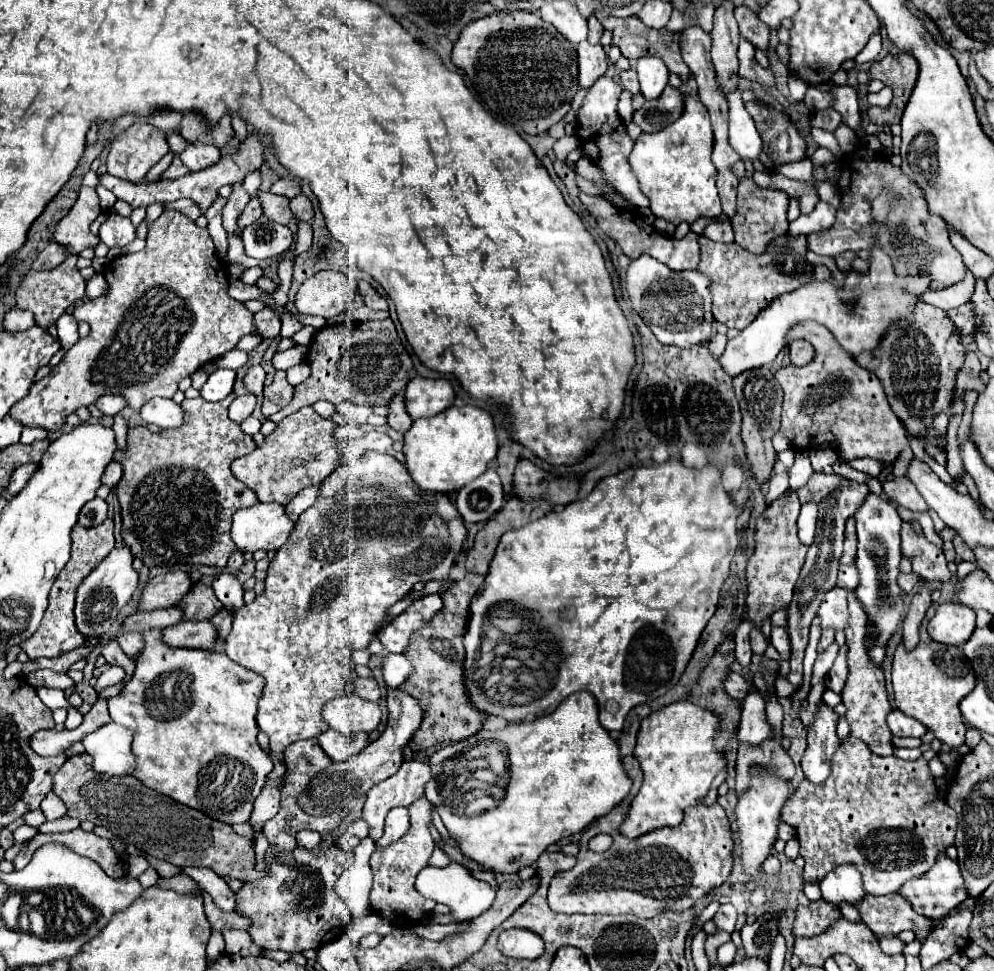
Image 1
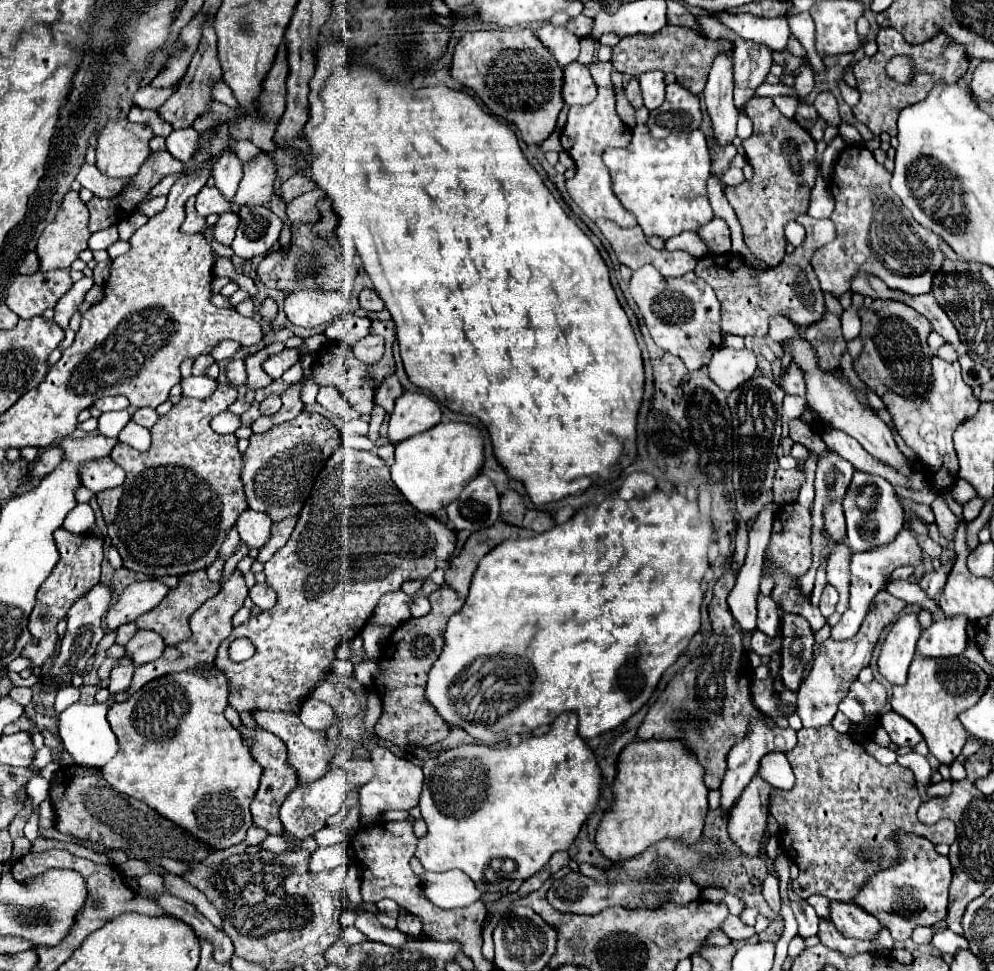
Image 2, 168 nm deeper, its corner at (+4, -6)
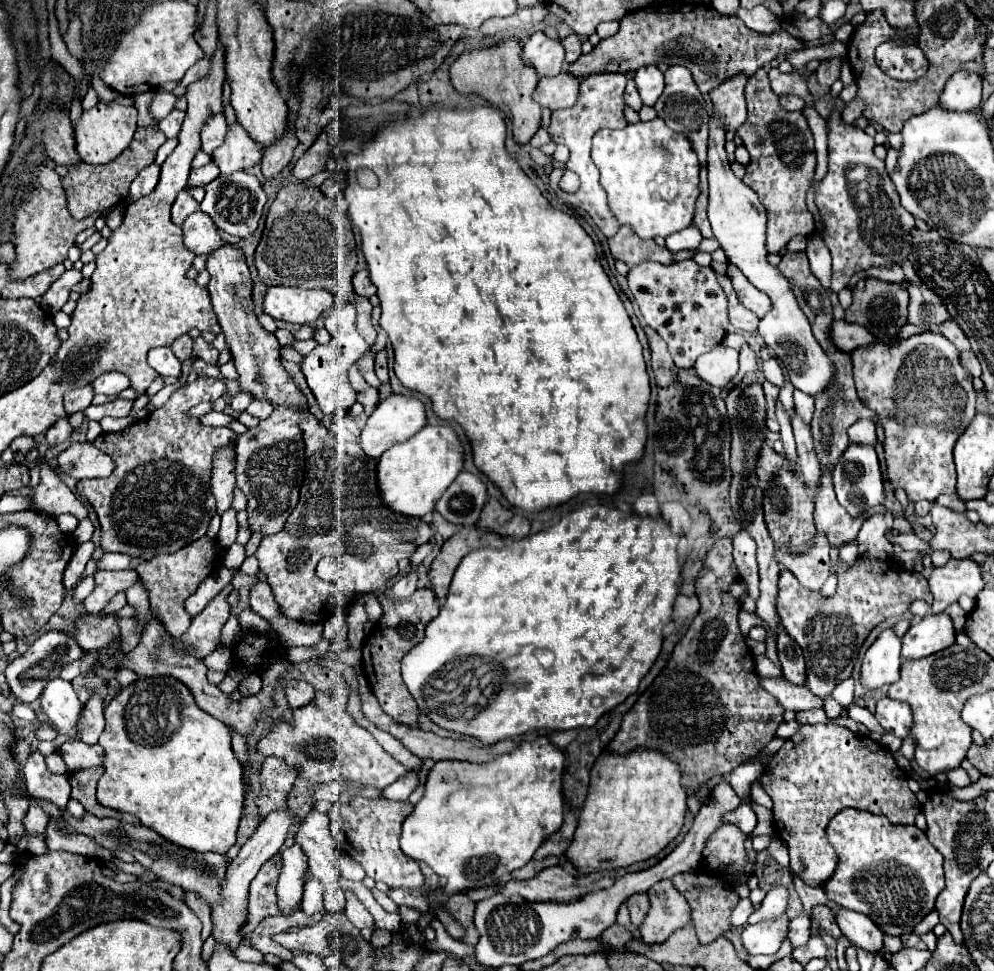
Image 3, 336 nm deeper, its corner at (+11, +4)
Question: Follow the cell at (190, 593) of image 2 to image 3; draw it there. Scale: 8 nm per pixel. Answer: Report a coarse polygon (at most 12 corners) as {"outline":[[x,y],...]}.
{"outline":[[216,542],[140,560],[150,610],[170,636],[192,622],[184,600],[208,578]]}

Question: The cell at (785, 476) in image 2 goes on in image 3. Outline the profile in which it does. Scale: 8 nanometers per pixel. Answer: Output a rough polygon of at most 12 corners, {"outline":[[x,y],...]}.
{"outline":[[770,446],[760,448],[756,474],[762,484],[782,466],[784,458]]}

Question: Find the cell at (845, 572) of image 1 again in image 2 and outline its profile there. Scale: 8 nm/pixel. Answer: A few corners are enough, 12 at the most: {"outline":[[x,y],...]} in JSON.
{"outline":[[909,528],[895,542],[851,556],[851,600],[831,640],[859,632],[869,602],[899,566],[919,568]]}

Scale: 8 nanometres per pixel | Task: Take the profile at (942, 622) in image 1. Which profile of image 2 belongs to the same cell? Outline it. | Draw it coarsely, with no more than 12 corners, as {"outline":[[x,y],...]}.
{"outline":[[967,618],[935,620],[923,630],[921,656],[959,656]]}

